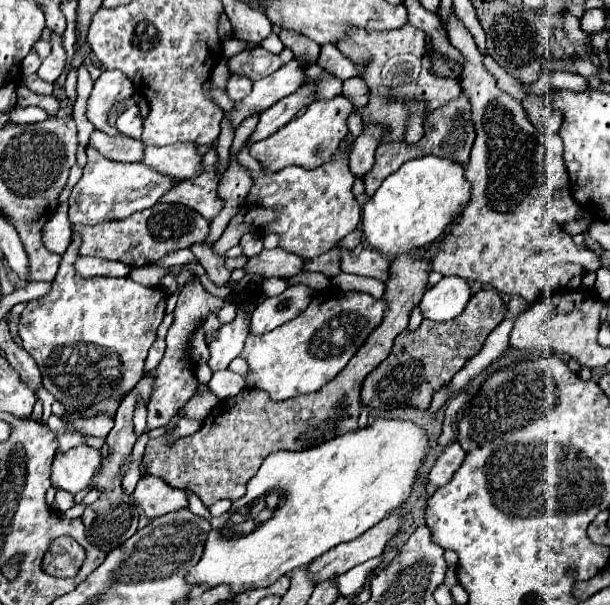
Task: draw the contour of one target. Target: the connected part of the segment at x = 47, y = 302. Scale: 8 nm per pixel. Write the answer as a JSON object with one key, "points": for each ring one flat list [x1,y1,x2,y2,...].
{"points":[[78,233,73,235,51,292,31,300,23,310,19,336,41,370,43,386,55,400,83,410,103,398,121,400,139,382,157,326,165,316,167,294,159,286,141,286,129,276,81,278,73,270,81,238]]}

